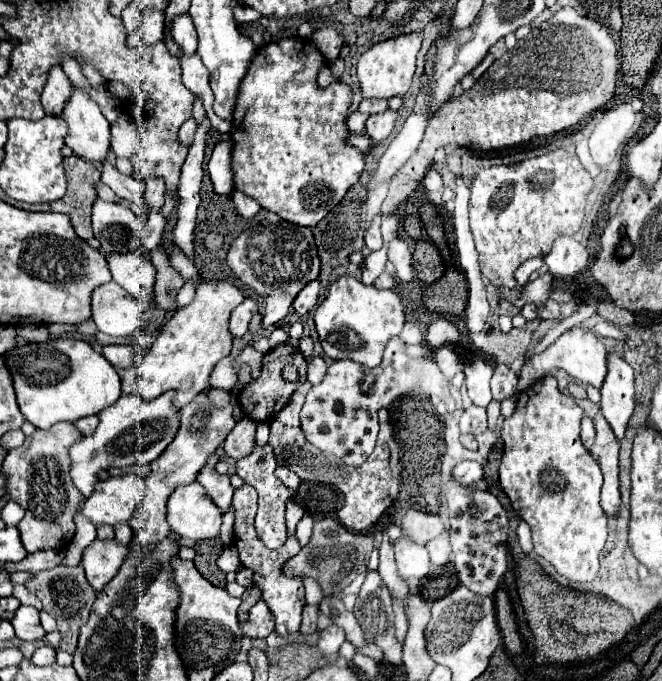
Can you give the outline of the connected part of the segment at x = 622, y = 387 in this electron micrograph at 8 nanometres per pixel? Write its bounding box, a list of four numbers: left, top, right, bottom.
[602,350,634,440]

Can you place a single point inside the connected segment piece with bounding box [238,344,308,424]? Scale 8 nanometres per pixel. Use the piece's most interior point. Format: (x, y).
(261, 400)

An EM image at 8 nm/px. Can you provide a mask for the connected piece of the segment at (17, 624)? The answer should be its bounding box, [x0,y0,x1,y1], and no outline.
[12,606,46,640]

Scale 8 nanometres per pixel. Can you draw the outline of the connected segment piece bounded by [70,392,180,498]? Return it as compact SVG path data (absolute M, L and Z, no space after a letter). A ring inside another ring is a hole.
M164 392L156 400L142 400L138 394L130 394L120 396L118 402L98 412L100 424L94 430L94 434L84 436L70 448L72 480L84 498L92 494L94 484L98 482L96 474L106 470L108 466L132 466L138 462L140 454L148 450L152 444L156 446L156 456L160 456L166 450L166 446L174 440L180 428L178 408L172 404L172 400L174 392Z

